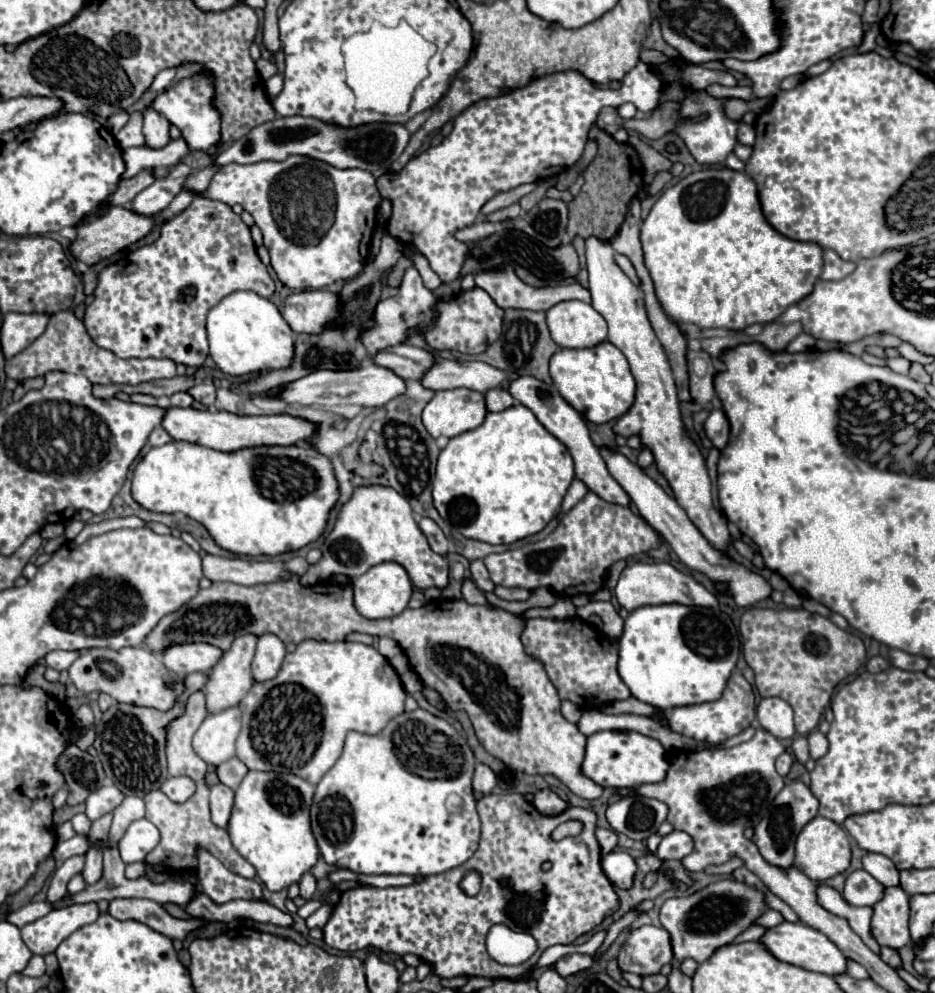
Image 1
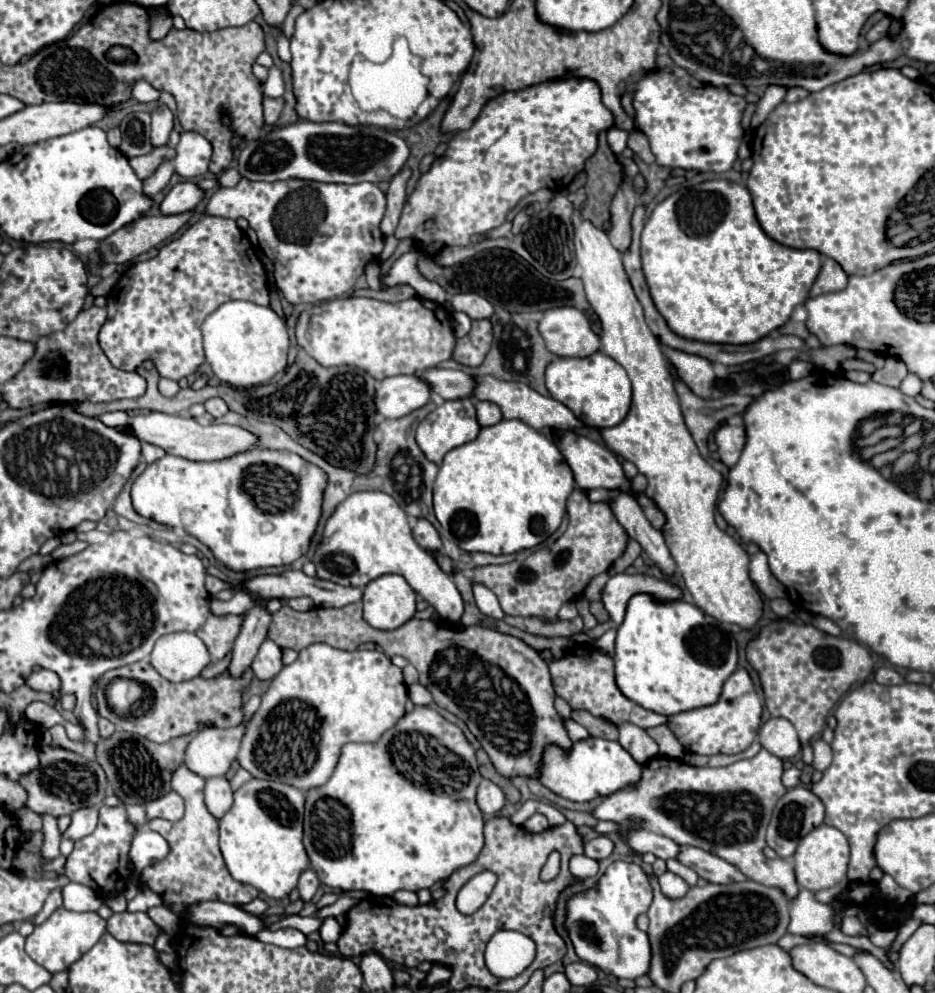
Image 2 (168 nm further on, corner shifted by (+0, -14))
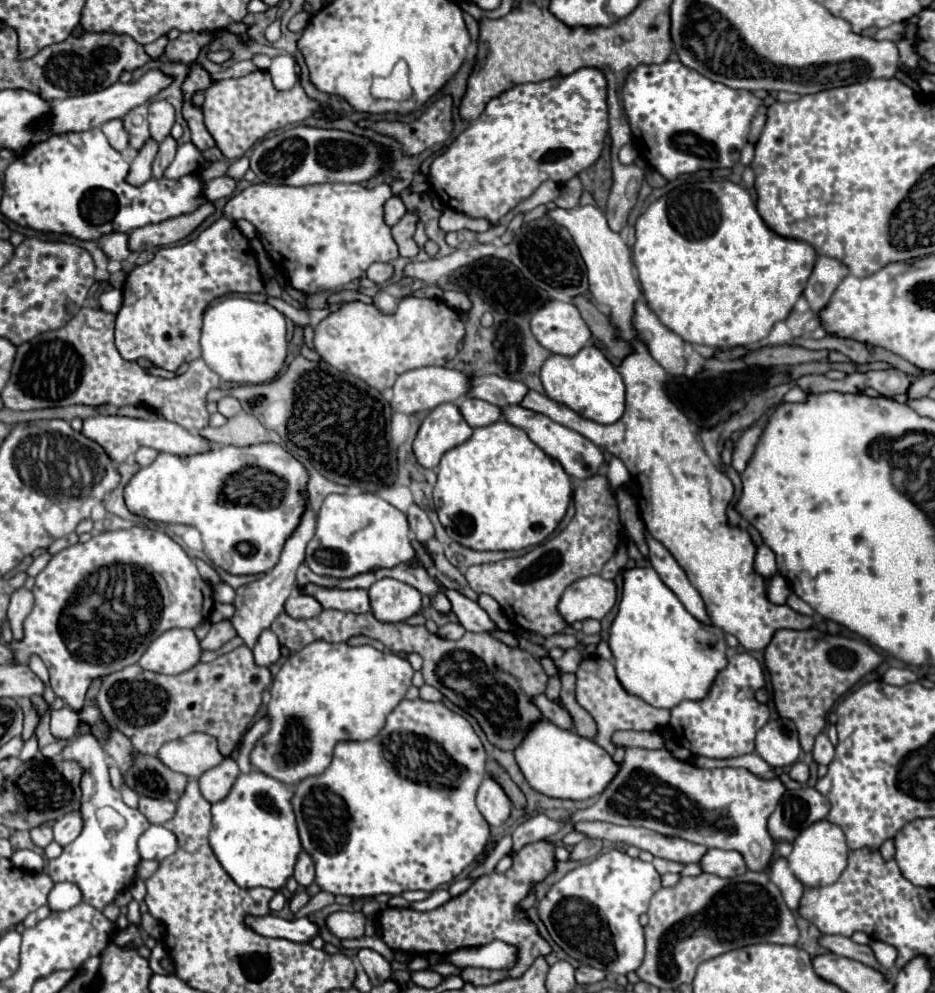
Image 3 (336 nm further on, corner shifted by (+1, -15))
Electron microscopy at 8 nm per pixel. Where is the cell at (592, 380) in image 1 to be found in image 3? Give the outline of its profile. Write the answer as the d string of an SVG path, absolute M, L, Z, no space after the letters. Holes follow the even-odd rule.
M585 346L575 356L549 356L541 368L541 382L545 394L551 400L569 406L573 412L581 414L587 420L599 424L615 424L625 412L623 378L615 370L615 366L603 356L603 352L595 346Z

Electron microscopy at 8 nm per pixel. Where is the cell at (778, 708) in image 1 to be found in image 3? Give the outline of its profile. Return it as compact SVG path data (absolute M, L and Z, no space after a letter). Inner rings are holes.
M781 718L767 722L757 732L755 746L759 756L763 756L763 760L767 760L767 764L771 764L773 768L791 766L801 754L795 724Z

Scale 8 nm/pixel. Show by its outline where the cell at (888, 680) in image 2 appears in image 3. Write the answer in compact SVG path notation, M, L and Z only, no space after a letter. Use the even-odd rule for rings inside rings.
M889 668L883 678L881 678L885 684L893 684L893 686L903 686L903 684L909 684L909 682L915 682L917 680L917 674L909 668Z

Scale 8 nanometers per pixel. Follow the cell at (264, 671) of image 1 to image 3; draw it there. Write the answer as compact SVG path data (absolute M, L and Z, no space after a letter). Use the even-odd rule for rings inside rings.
M265 630L259 636L257 646L253 648L253 656L255 656L255 664L267 666L267 668L279 660L279 656L281 656L279 654L279 642L271 630Z

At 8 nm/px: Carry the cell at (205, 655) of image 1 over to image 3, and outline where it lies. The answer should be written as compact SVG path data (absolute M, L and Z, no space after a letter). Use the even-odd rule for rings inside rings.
M173 628L151 642L147 652L141 656L139 666L143 670L175 676L193 668L199 662L199 656L201 646L195 632Z

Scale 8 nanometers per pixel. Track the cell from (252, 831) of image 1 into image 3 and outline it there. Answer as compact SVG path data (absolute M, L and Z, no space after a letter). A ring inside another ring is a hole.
M253 770L241 774L229 796L211 806L213 830L209 844L225 868L225 872L241 888L271 888L281 890L293 876L295 860L301 854L301 842L291 808L293 790L283 782Z

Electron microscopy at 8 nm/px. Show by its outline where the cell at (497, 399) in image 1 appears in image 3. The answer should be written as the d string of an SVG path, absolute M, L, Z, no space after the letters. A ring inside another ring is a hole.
M473 398L461 400L459 410L461 410L463 418L467 420L467 424L471 428L489 426L489 424L493 424L493 422L497 422L501 418L501 408L499 406L487 404L483 400L473 400Z

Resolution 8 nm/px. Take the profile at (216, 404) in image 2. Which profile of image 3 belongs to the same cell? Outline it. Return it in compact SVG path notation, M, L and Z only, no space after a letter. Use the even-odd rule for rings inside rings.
M225 396L225 398L221 398L221 400L217 402L217 410L219 410L225 418L231 418L231 416L235 416L235 414L241 410L241 404L239 404L235 398Z

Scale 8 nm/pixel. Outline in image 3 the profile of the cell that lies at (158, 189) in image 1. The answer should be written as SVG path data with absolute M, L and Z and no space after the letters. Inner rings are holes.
M221 176L221 178L213 178L213 180L205 182L205 184L203 184L203 192L201 192L201 196L203 196L205 200L213 202L213 200L217 200L217 198L231 196L233 190L235 190L235 180Z

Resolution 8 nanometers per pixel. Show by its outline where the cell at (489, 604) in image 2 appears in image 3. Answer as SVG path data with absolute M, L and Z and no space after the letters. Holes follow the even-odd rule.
M481 594L479 596L479 600L477 600L477 604L491 616L491 620L495 620L495 624L501 628L501 630L509 630L509 620L505 618L505 614L503 614L503 610L501 610L501 606L497 604L497 600L495 598L491 598L491 596L487 596L487 594Z

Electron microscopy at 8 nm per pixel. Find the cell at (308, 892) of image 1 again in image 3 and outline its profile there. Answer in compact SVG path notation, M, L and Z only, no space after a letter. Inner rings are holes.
M301 852L299 854L299 860L295 864L295 880L299 882L299 886L311 886L313 880L315 880L315 866L313 866L313 860L311 856L307 856L307 852Z

